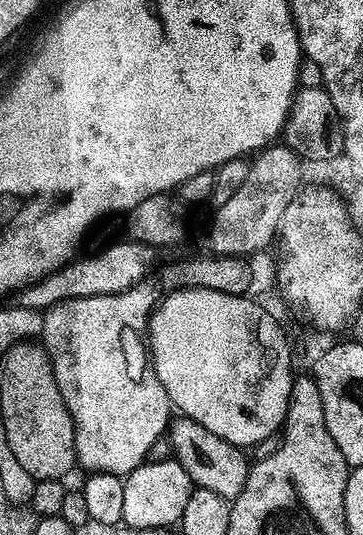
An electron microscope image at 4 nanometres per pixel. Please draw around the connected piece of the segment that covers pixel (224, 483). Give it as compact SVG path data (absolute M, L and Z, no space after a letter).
M185 416L175 417L171 421L168 437L174 445L174 458L182 465L184 472L188 472L191 483L195 487L208 492L220 492L220 496L231 500L238 498L240 492L244 492L244 484L250 475L251 463L248 461L247 451L241 445L220 440L216 432L208 432L204 424L196 424L194 418Z

